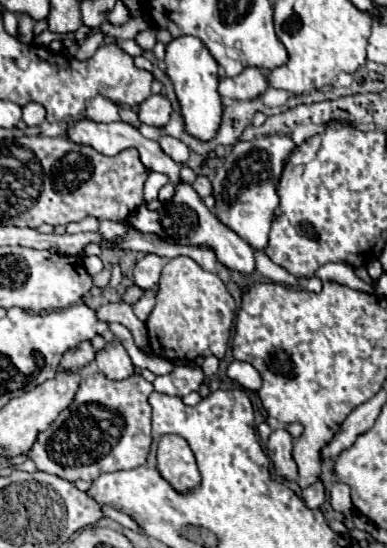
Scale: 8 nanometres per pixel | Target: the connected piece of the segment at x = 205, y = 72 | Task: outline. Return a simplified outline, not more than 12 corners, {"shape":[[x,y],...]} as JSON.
{"shape":[[199,39],[167,45],[167,75],[185,131],[217,135],[217,61]]}

